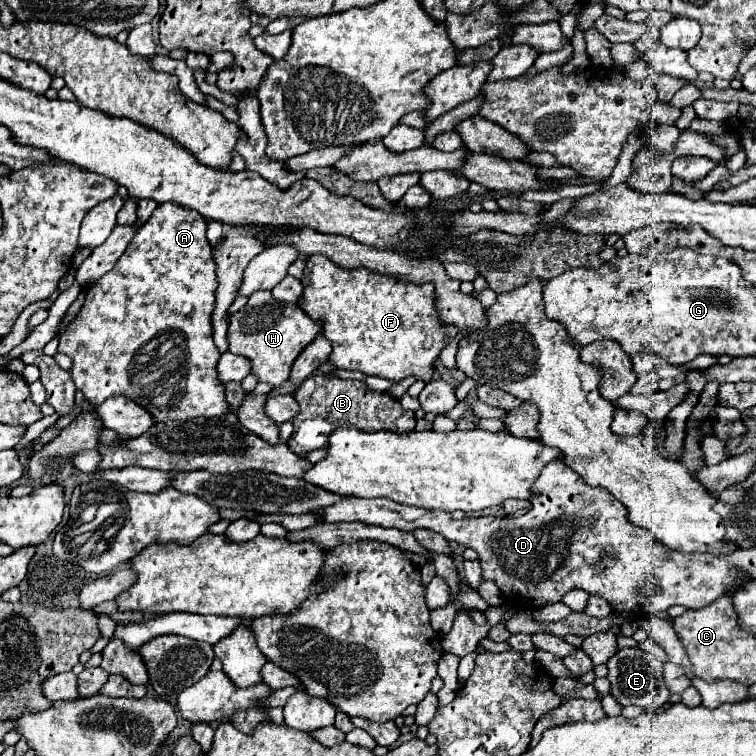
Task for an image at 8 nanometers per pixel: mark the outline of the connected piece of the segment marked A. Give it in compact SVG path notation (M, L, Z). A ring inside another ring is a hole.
M175 203L159 205L151 219L139 227L139 233L135 233L115 267L91 285L91 289L83 289L71 303L59 323L57 351L71 357L73 367L69 373L87 401L101 405L111 395L125 395L145 407L155 421L187 421L199 415L223 417L227 413L225 389L217 381L215 371L221 357L211 337L217 275L213 247L205 231L207 221L199 213ZM135 357L137 377L131 377Z

